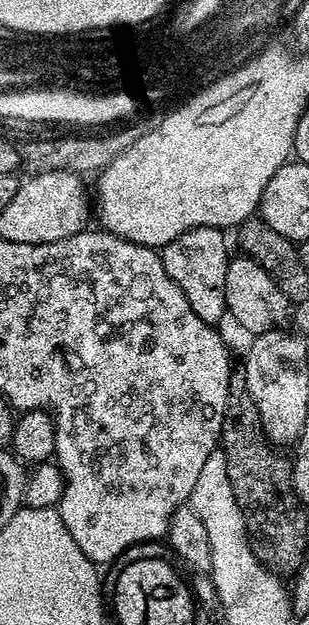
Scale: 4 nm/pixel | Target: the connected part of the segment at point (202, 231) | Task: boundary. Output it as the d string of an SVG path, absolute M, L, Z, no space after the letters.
M200 226L188 229L160 249L164 270L168 270L168 278L172 278L176 286L180 286L184 298L188 298L188 306L196 310L196 318L204 318L204 322L213 325L219 323L221 316L227 315L224 274L232 259L232 252L226 249L226 236L227 233L221 228Z

